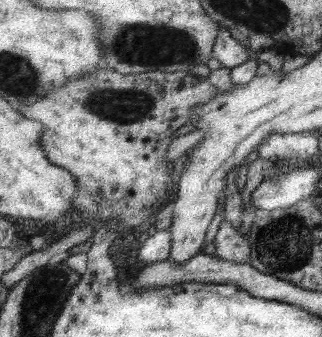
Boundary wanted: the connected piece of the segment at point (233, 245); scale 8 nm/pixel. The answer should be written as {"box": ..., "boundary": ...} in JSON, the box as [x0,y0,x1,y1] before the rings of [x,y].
{"box":[214,219,253,264],"boundary":[[[224,219],[214,237],[214,256],[224,261],[250,264],[253,251],[248,240],[247,236]]]}

